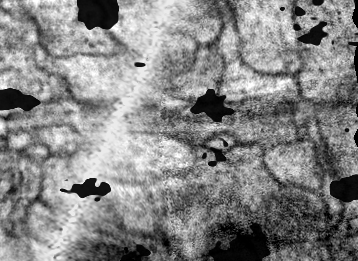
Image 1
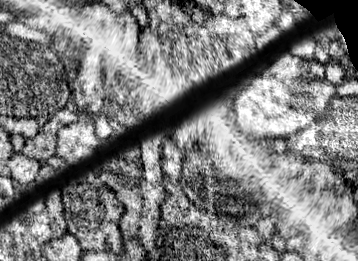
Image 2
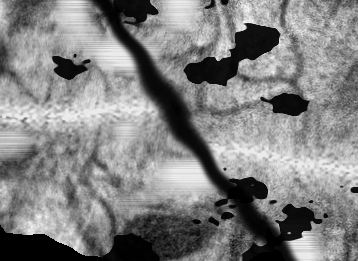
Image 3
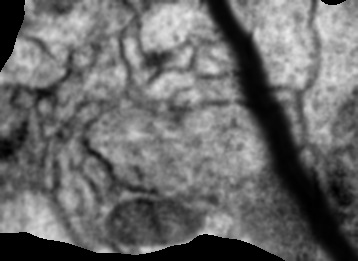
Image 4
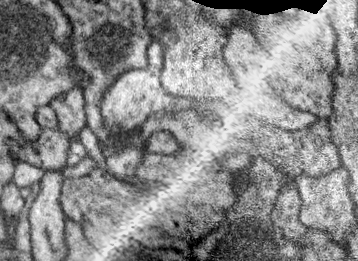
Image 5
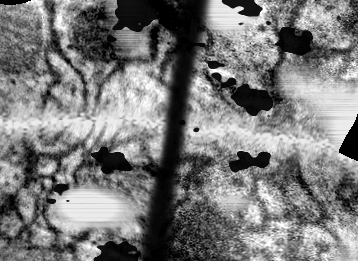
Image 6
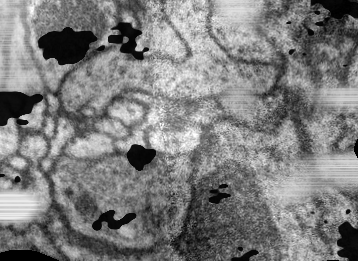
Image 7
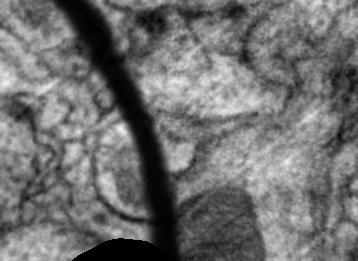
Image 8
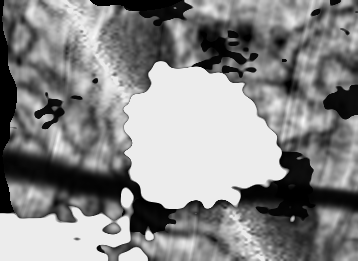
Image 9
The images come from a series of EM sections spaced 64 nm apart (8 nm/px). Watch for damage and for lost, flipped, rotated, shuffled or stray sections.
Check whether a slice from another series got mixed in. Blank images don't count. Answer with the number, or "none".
2

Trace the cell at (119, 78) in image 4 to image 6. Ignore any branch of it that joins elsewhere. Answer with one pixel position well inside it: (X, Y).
(70, 91)

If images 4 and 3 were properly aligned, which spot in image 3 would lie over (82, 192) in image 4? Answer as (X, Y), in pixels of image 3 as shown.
(94, 208)

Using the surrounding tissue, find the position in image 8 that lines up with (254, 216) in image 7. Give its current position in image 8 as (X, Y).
(245, 240)

